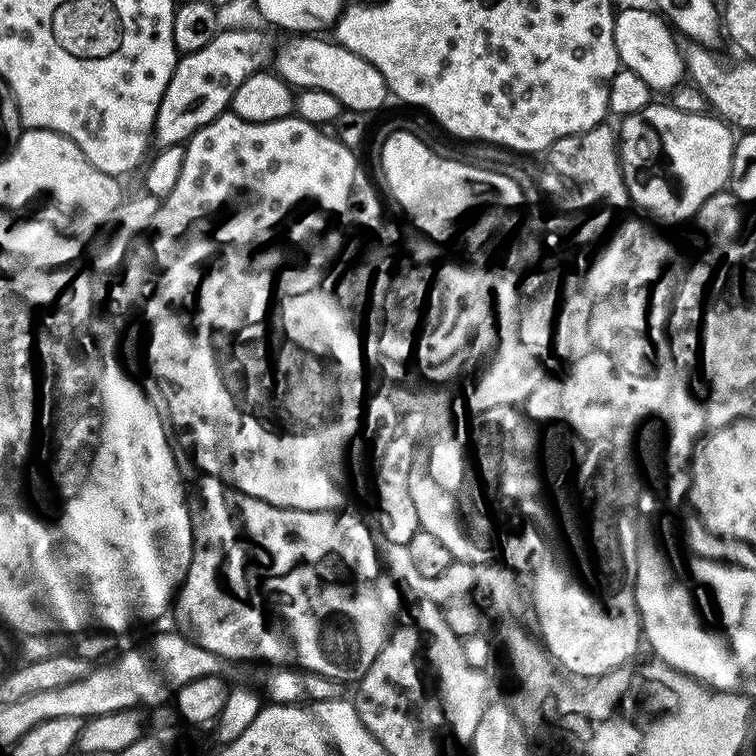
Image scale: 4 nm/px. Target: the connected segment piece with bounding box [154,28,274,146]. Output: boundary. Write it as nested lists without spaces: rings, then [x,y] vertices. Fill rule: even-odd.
[[[226,28],[217,31],[214,38],[210,38],[210,42],[206,42],[206,46],[202,46],[202,50],[194,50],[193,52],[183,53],[177,59],[176,69],[174,70],[170,82],[166,86],[166,90],[160,99],[158,106],[158,114],[154,125],[154,140],[160,146],[176,146],[181,142],[187,141],[202,126],[209,124],[211,120],[216,120],[229,111],[232,103],[232,95],[234,90],[238,90],[238,86],[242,86],[242,82],[246,82],[246,78],[250,78],[254,73],[261,71],[265,67],[264,64],[273,59],[274,43],[270,37],[260,28]]]

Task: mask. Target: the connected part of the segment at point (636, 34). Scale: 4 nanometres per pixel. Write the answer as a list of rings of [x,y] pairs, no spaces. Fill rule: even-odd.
[[[624,8],[616,12],[614,22],[614,46],[623,67],[634,70],[653,93],[671,93],[685,79],[686,65],[681,45],[676,45],[673,29],[663,15],[644,8]],[[653,12],[653,13],[652,13]]]

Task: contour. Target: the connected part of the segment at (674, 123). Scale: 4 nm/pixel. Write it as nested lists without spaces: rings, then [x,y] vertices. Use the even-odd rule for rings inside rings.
[[[653,102],[647,104],[645,108],[640,112],[634,112],[629,116],[623,117],[619,121],[620,132],[618,128],[618,144],[620,140],[620,156],[618,152],[618,167],[620,169],[621,177],[625,184],[625,190],[627,192],[627,199],[633,204],[636,203],[638,207],[645,208],[650,215],[656,220],[665,220],[668,224],[676,224],[679,220],[688,220],[699,213],[701,205],[706,202],[706,198],[710,198],[715,192],[721,191],[729,183],[730,175],[732,173],[732,150],[734,147],[734,132],[731,127],[725,121],[721,120],[719,116],[715,114],[705,114],[699,112],[698,114],[690,114],[689,112],[683,112],[677,108],[673,108],[671,103]]]

